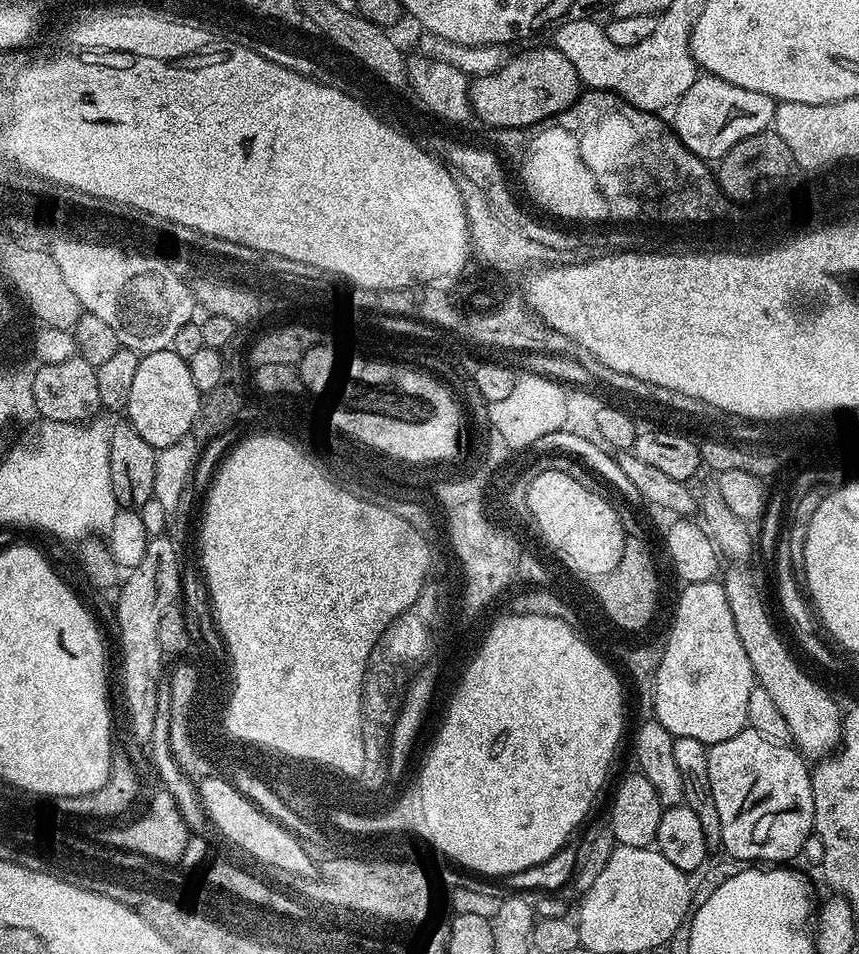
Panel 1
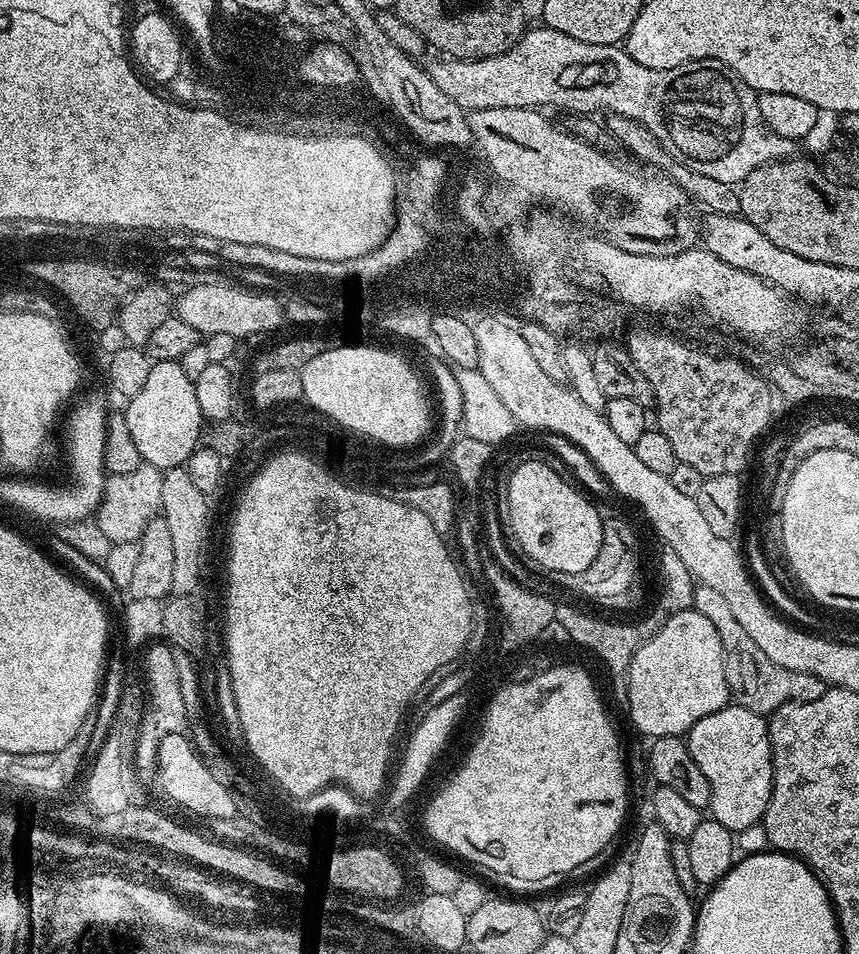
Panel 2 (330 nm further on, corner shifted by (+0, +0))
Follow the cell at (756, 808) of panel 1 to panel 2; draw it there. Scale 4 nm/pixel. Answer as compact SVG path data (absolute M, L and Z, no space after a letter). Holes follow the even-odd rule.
M729 702L722 710L706 714L686 733L686 743L698 770L710 782L710 816L733 834L761 823L772 793L772 747L768 720Z

